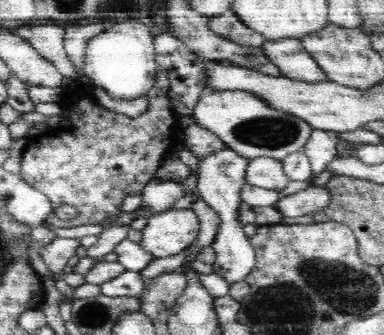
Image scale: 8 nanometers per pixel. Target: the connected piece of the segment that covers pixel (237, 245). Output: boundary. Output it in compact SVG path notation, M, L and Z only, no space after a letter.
M222 148L220 152L209 153L208 156L199 161L197 170L197 188L199 198L206 205L212 208L212 211L220 217L220 228L214 238L214 242L209 248L216 253L216 259L213 263L214 273L222 276L231 285L244 281L256 265L256 252L250 245L249 238L244 234L244 228L241 226L239 215L241 214L240 205L241 190L245 185L245 176L247 166L250 160L247 157L240 156L234 149Z

